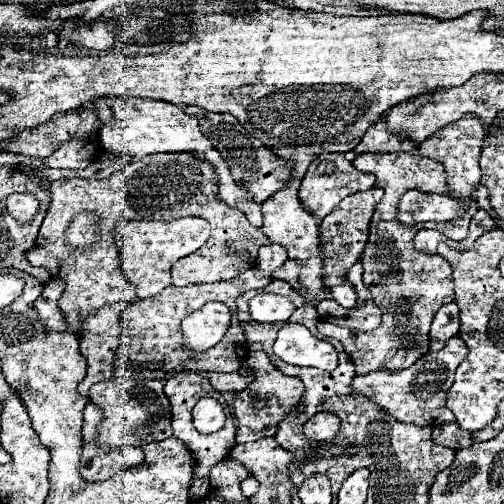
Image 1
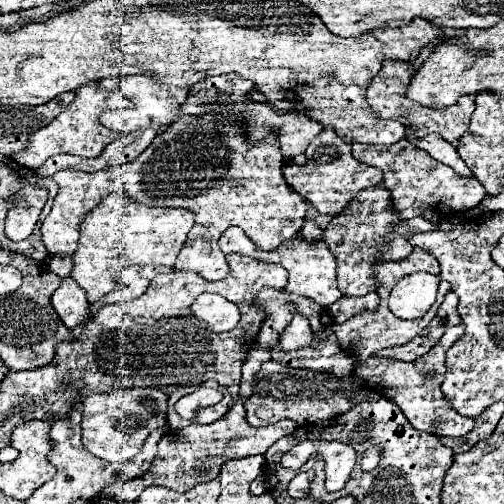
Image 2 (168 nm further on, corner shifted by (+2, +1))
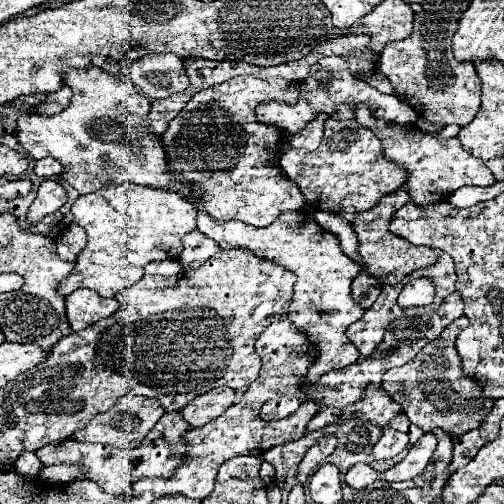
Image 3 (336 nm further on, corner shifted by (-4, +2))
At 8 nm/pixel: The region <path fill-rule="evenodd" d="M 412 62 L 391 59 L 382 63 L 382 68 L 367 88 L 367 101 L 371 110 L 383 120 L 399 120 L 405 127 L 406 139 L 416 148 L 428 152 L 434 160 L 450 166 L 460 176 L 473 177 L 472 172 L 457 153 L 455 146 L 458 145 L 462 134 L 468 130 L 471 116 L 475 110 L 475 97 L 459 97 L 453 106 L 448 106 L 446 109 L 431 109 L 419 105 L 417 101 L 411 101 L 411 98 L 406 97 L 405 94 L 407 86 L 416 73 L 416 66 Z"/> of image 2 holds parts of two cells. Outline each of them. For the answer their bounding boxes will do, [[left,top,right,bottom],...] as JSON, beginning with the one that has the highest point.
[[367,60,475,146],[406,133,473,177]]

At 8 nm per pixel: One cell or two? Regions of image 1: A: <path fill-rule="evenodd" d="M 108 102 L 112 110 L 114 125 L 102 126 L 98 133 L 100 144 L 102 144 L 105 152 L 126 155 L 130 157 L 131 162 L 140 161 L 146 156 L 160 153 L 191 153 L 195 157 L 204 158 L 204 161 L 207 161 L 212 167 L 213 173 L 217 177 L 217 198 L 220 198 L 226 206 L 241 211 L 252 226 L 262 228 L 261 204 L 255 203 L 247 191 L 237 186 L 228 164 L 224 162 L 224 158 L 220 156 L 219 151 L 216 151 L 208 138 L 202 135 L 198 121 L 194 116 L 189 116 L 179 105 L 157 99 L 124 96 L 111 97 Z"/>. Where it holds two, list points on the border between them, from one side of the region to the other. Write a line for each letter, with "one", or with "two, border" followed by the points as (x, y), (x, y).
A: one

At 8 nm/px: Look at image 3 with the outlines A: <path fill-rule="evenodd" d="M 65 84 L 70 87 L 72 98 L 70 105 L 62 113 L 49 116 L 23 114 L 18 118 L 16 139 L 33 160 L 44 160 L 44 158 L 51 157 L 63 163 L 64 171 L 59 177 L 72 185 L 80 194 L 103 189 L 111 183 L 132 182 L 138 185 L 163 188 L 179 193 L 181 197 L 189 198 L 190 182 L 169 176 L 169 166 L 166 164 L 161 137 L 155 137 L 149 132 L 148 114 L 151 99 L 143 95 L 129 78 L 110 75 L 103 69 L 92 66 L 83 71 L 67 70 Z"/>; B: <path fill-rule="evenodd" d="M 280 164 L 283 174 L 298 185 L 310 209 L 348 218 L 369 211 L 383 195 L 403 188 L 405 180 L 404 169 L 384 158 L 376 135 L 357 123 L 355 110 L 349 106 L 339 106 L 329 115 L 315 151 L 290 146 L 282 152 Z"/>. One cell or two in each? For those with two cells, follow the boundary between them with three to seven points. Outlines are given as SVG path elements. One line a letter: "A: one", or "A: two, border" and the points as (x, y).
A: one
B: one

